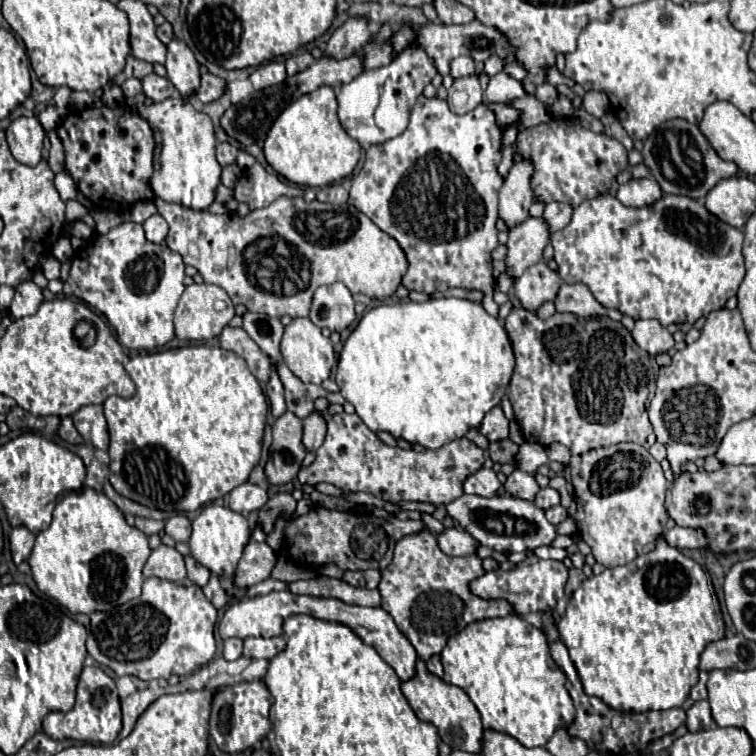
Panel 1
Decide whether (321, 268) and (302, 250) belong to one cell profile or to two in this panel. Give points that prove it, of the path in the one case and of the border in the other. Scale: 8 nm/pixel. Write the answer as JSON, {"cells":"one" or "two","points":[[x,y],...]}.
{"cells":"one","points":[[318,262]]}

